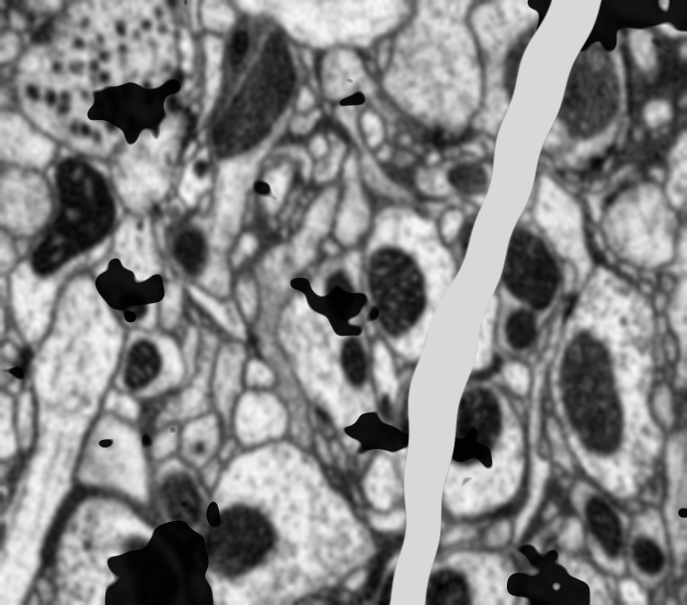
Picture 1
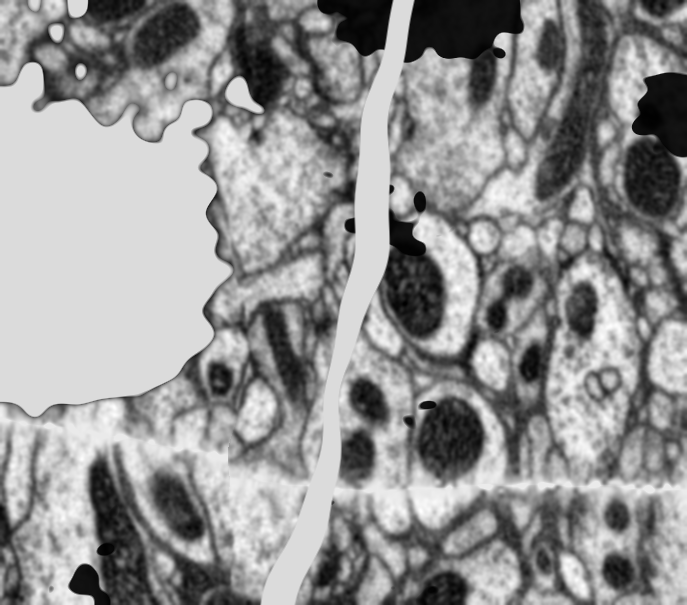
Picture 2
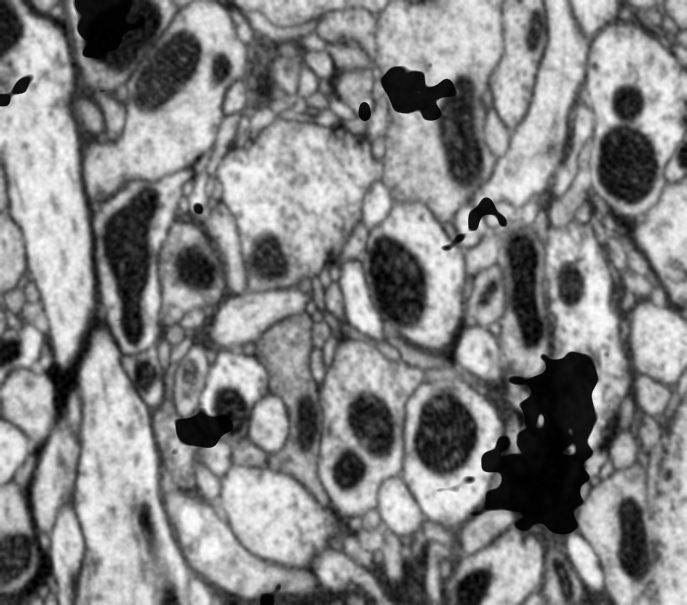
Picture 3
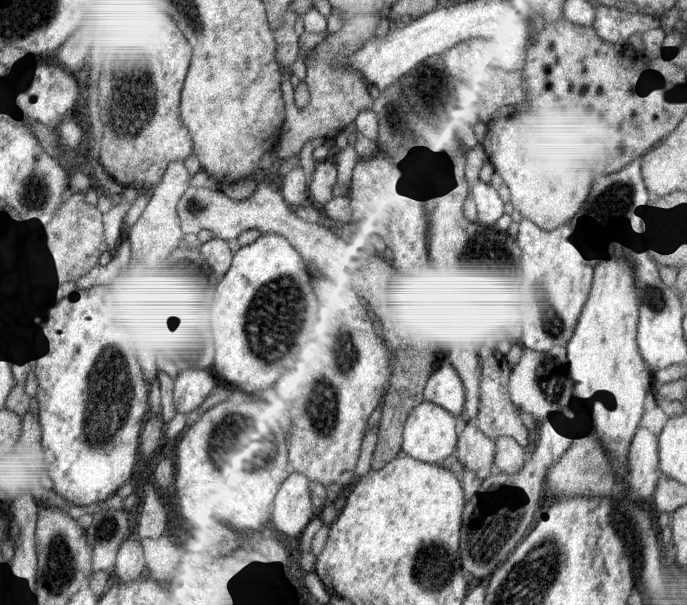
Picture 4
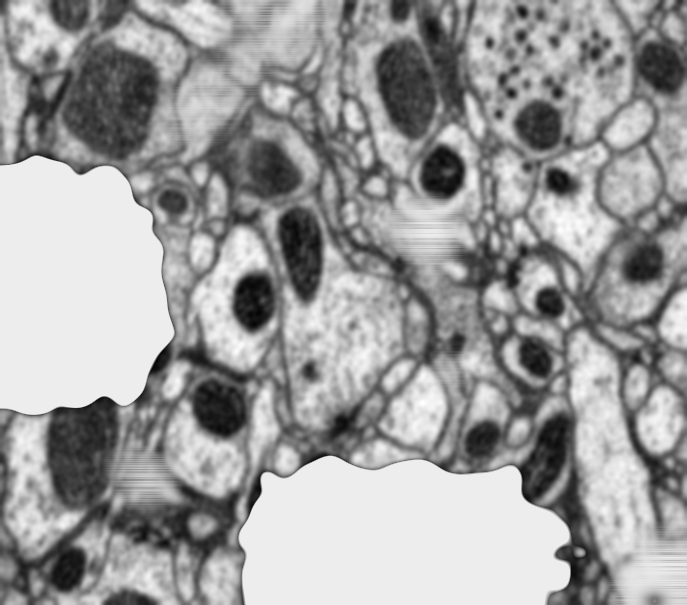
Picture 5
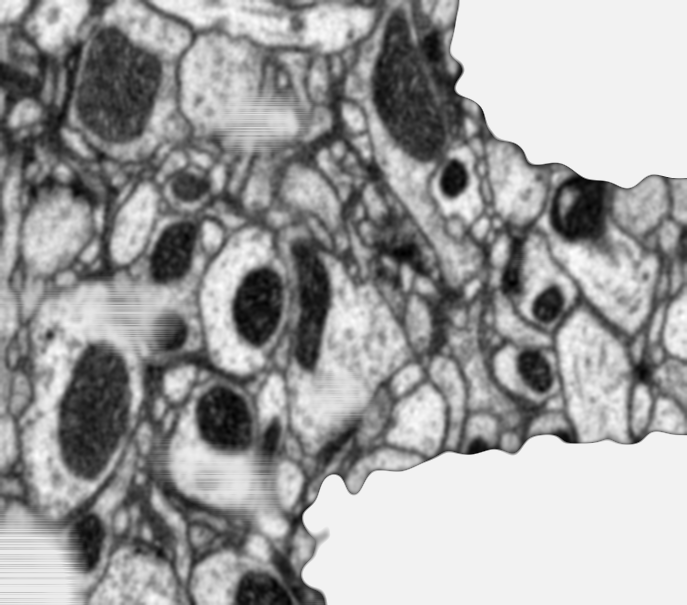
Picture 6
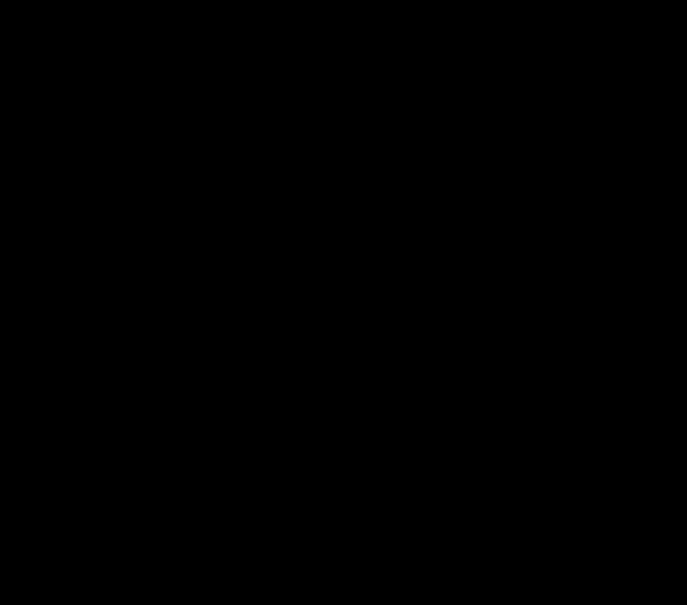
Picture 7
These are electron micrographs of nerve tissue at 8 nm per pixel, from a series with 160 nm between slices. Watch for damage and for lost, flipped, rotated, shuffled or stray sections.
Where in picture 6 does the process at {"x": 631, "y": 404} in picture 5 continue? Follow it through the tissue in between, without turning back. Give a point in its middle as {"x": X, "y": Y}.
{"x": 641, "y": 408}

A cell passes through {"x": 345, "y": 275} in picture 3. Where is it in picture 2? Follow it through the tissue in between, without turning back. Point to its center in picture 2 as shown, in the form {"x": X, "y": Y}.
{"x": 379, "y": 328}

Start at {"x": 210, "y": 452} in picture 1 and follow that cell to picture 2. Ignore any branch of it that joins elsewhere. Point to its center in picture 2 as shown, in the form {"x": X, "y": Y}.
{"x": 224, "y": 425}

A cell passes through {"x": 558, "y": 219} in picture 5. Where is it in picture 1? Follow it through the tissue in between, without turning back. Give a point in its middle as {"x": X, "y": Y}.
{"x": 87, "y": 212}

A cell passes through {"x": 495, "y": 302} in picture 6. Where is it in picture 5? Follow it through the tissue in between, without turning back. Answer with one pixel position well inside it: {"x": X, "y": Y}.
{"x": 525, "y": 326}

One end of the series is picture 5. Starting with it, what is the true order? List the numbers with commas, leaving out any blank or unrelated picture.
5, 6, 1, 4, 2, 3

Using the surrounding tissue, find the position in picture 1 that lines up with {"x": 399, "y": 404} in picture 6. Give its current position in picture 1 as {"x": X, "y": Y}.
{"x": 283, "y": 403}

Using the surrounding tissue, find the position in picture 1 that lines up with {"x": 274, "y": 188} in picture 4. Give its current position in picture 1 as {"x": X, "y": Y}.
{"x": 388, "y": 153}

